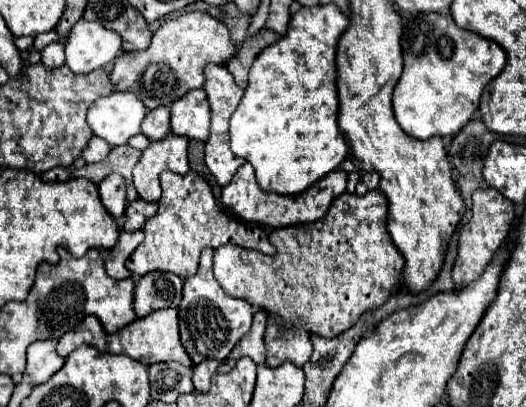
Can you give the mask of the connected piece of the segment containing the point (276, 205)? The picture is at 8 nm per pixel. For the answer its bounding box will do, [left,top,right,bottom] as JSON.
[221,163,347,227]

